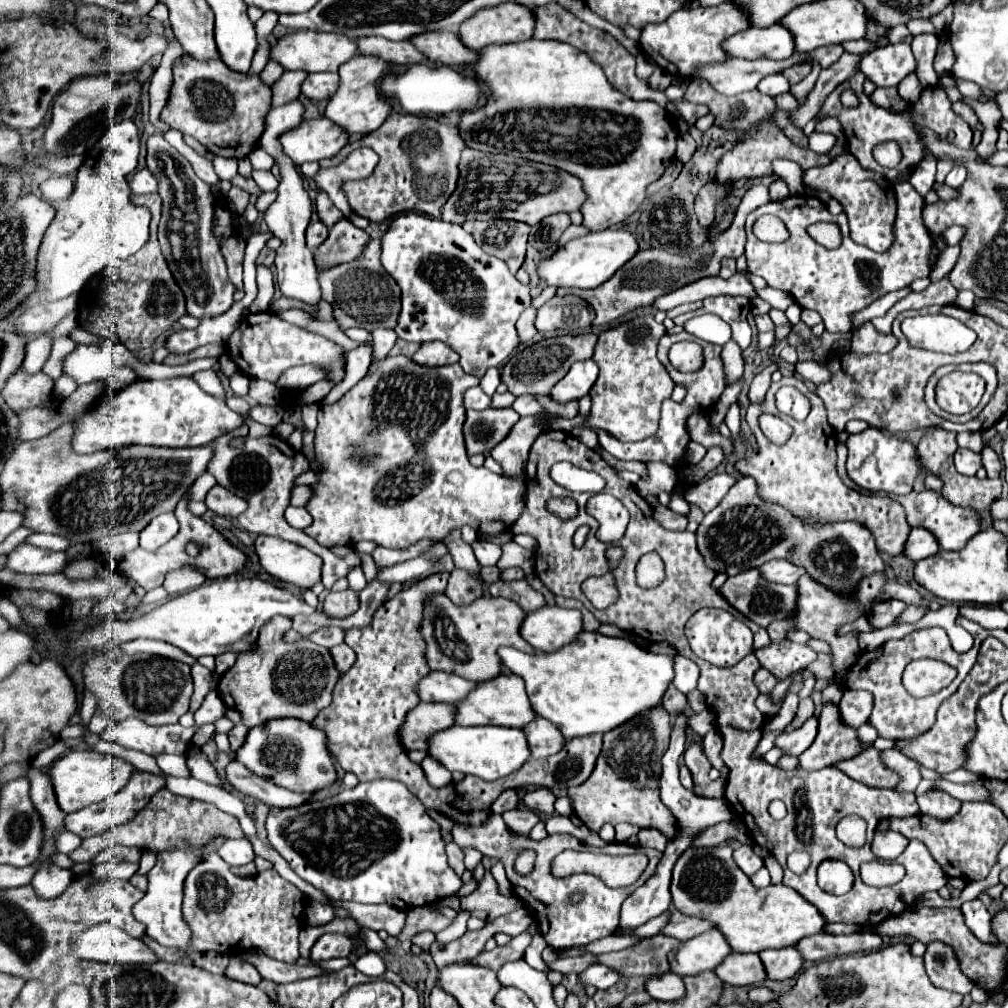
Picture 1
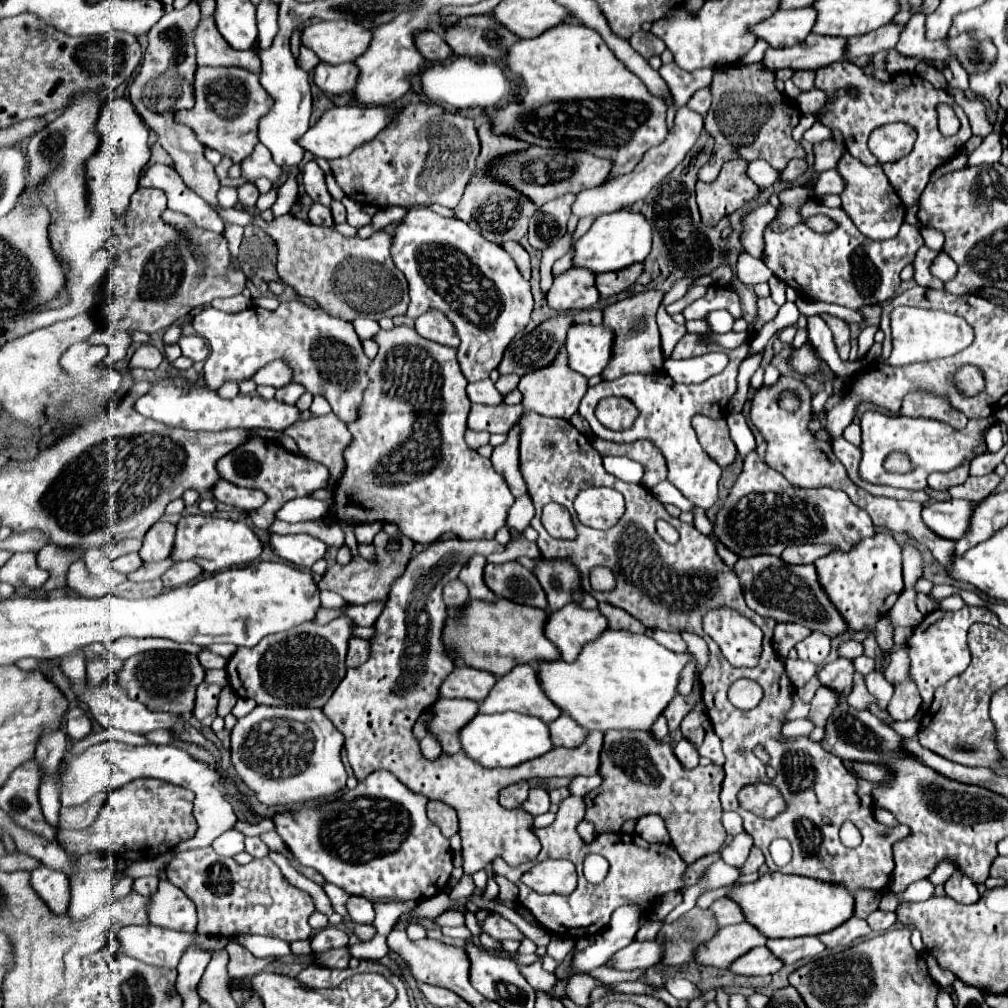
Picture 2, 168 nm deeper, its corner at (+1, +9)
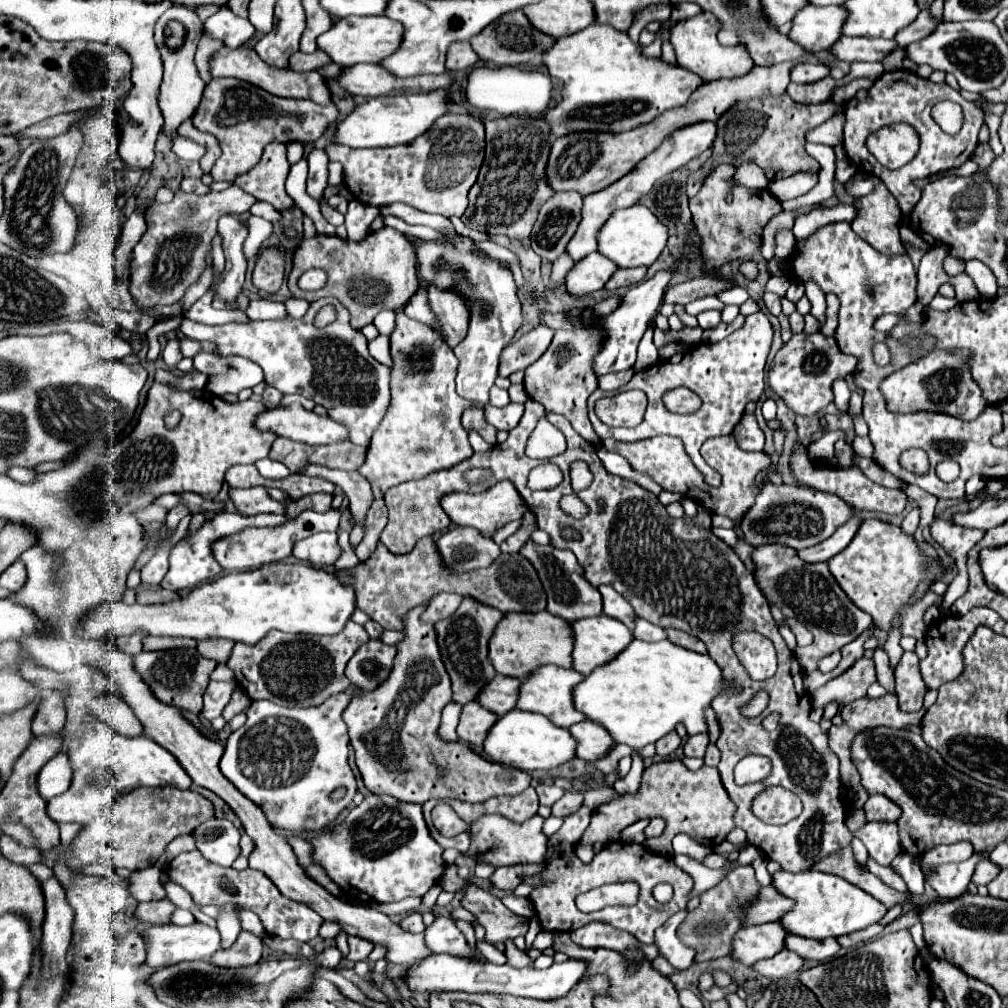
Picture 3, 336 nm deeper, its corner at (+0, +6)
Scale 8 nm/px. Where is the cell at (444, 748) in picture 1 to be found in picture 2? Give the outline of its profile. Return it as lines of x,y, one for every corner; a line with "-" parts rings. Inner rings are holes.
498,712
498,714
478,714
462,732
460,732
462,748
468,752
468,756
482,766
488,768
510,768
518,766
526,760
538,758
552,750
550,730
548,724
542,722
536,716
526,716
520,712

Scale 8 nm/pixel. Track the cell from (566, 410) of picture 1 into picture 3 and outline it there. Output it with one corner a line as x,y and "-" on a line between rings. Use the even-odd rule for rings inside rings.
577,329
577,331
555,331
553,343
543,353
539,361
535,361
529,369
525,369
523,387
529,398
539,401
547,413
565,415
573,429
593,445
601,445
601,439
593,433
591,421
587,417
587,399
597,389
597,377
591,369
593,353
597,353
601,341
601,333
597,329

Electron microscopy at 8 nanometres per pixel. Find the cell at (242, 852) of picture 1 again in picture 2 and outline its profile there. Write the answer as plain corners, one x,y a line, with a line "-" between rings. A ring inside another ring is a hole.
228,830
210,844
220,856
234,856
244,850
244,834
238,830

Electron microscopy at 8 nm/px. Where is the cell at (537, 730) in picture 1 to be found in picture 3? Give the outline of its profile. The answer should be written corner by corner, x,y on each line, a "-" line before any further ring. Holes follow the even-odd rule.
589,719
579,721
577,725
571,725
569,733
577,741
577,747
575,747
577,757
585,759
585,761
595,761
597,757
603,757
613,745
613,739
609,737
609,733
605,733
605,729
601,729
601,725
593,723

